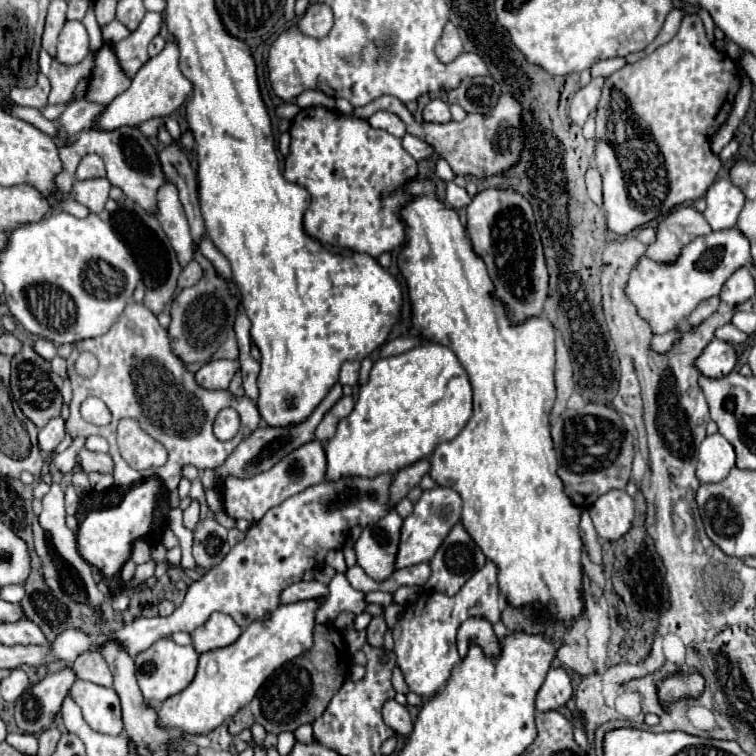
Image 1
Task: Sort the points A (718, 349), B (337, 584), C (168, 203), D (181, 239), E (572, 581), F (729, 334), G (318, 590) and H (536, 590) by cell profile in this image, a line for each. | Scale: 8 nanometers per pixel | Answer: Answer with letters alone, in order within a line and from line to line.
A
B
C D
E H
F
G

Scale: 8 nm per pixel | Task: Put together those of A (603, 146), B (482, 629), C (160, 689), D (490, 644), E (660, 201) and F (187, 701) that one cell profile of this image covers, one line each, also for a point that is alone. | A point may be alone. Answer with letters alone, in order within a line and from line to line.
A E
B D
C
F

